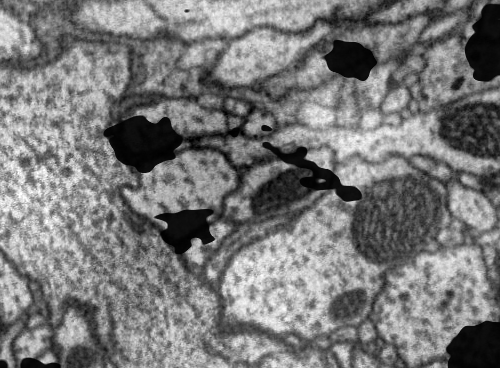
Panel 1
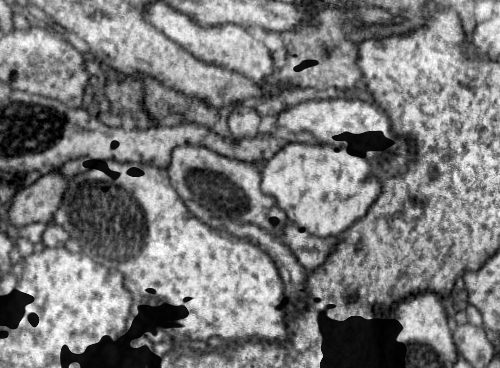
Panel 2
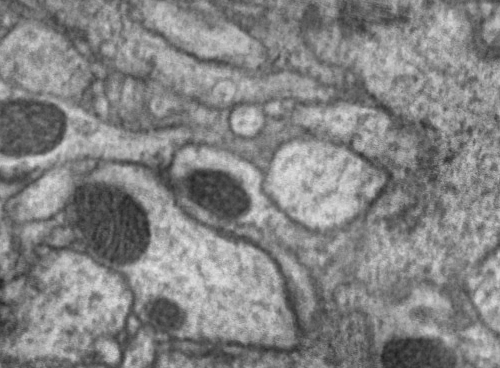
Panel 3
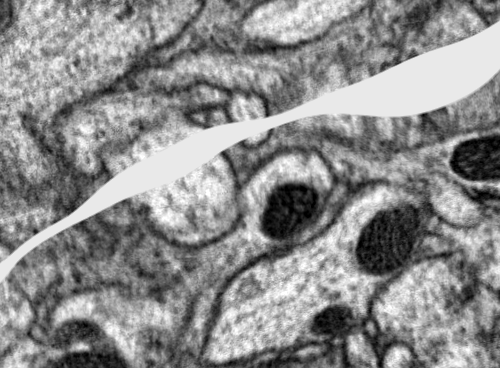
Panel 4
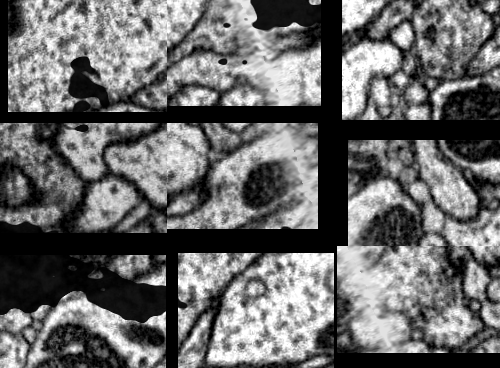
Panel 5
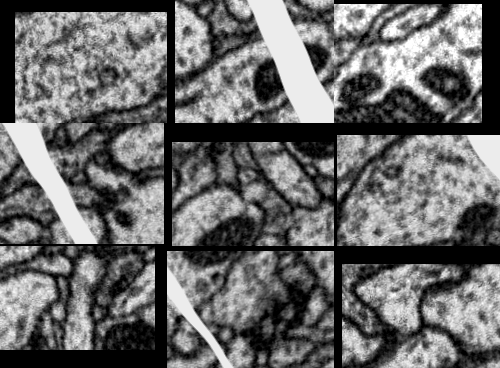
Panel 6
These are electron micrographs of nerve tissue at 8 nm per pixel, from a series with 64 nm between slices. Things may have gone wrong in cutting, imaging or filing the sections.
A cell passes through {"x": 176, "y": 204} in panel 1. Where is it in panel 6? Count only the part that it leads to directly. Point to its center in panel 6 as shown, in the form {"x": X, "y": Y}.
{"x": 490, "y": 309}

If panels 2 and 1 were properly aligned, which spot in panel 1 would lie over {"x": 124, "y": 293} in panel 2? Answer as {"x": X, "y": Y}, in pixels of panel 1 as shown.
{"x": 375, "y": 293}

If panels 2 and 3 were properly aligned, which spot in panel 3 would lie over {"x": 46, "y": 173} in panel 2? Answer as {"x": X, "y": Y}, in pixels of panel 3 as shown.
{"x": 46, "y": 173}

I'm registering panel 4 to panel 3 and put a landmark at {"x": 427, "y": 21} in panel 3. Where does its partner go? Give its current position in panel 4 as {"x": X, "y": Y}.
{"x": 63, "y": 4}

